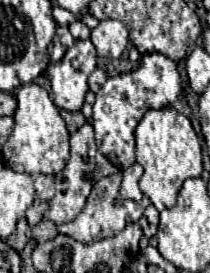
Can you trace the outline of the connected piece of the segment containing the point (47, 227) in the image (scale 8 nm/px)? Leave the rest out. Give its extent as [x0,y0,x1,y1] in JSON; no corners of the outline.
[32,219,58,243]

